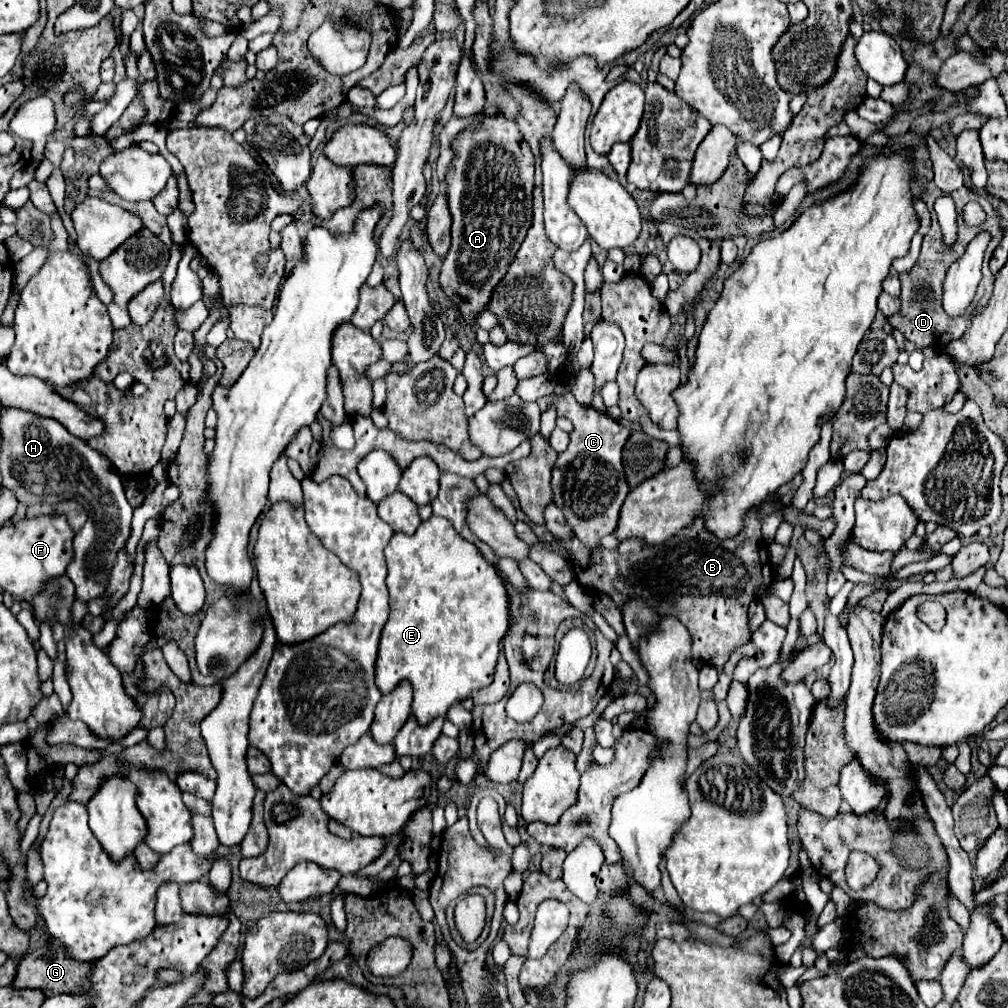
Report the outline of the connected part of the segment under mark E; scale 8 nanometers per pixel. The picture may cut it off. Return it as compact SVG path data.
M432 515L422 521L414 535L394 533L384 549L390 591L390 617L384 625L378 659L376 681L380 691L392 691L402 679L408 679L414 687L412 715L426 725L434 717L444 717L454 701L466 699L474 689L482 689L492 683L498 641L508 631L510 623L510 595L500 577L496 565L492 565L476 545L462 539L452 523L444 517Z

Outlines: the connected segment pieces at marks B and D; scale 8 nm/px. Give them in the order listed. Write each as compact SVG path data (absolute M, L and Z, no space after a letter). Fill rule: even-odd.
M754 513L744 517L742 531L732 539L718 539L704 527L704 519L696 517L694 523L678 531L666 543L652 545L652 565L650 545L642 539L626 539L620 543L618 551L610 555L606 549L592 549L580 541L562 545L576 553L572 567L584 589L608 593L618 607L622 607L628 595L640 595L658 615L678 617L694 637L692 655L714 667L722 667L734 647L750 639L748 605L756 599L758 589L772 581L760 519Z
M930 183L930 185L924 189L924 193L922 193L922 201L928 205L928 209L930 209L931 213L932 221L930 231L928 231L928 235L926 235L924 241L922 241L922 251L920 251L920 257L918 257L916 265L914 265L908 273L900 273L900 283L902 283L900 301L902 301L902 309L900 309L898 315L888 317L888 323L890 323L894 329L898 329L908 341L916 343L920 349L930 347L930 345L936 345L936 347L948 345L952 339L960 339L960 335L968 329L968 323L970 323L968 317L956 317L956 319L952 319L952 317L948 317L946 311L942 309L942 299L940 299L940 297L942 297L942 277L946 275L948 267L950 267L956 259L960 259L960 257L964 255L964 251L966 251L970 239L972 239L978 231L988 231L988 233L992 235L992 239L994 239L994 247L998 247L998 243L1000 243L1000 239L1002 239L1002 233L1004 233L1004 229L1002 229L1002 225L1000 225L1002 217L996 213L996 209L994 209L988 201L980 201L982 197L980 197L976 191L962 187L962 189L950 193L950 195L954 197L956 209L958 209L958 229L960 229L960 231L958 231L958 241L956 241L956 245L954 245L952 249L944 249L944 245L942 245L942 233L940 233L940 227L938 227L937 215L934 213L934 201L936 201L940 195L944 195L944 191L940 191L934 183ZM968 201L980 201L982 209L986 211L986 221L984 221L982 225L978 225L978 227L968 227L966 221L964 221L964 217L962 217L962 209L964 209L964 205L966 205Z

